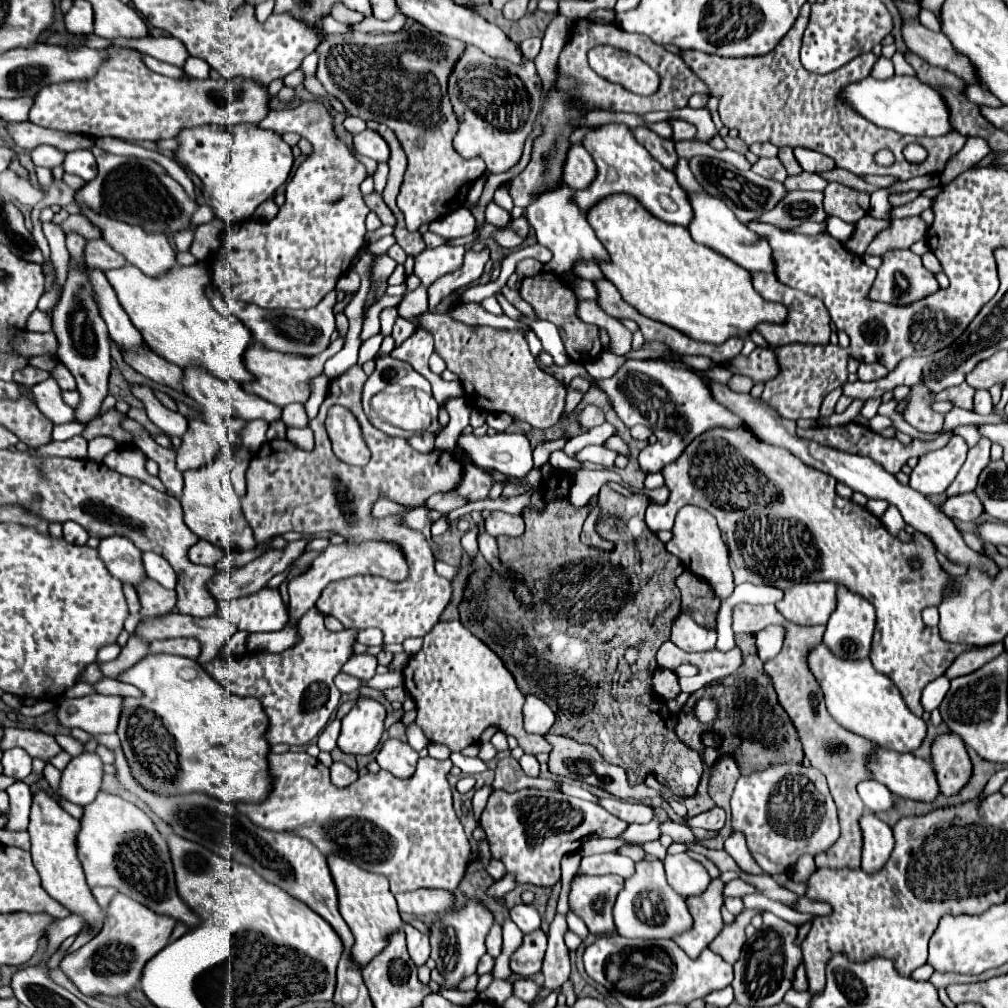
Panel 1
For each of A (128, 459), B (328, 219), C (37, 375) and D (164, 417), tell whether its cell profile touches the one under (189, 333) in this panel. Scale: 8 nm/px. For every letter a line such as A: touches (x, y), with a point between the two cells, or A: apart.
A: apart
B: touches (211, 272)
C: apart
D: apart

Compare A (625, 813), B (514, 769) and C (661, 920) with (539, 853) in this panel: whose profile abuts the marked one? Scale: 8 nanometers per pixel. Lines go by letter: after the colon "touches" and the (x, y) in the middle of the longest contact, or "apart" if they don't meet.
A: touches (612, 814)
B: touches (515, 790)
C: apart

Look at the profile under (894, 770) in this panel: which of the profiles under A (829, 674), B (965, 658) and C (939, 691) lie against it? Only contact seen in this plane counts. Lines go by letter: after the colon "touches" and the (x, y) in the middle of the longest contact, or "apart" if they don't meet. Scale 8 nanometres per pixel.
A: touches (894, 750)
B: apart
C: apart

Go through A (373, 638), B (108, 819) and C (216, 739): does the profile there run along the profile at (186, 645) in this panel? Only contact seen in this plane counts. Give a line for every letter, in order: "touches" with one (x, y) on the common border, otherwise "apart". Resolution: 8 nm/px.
A: apart
B: apart
C: touches (175, 654)

